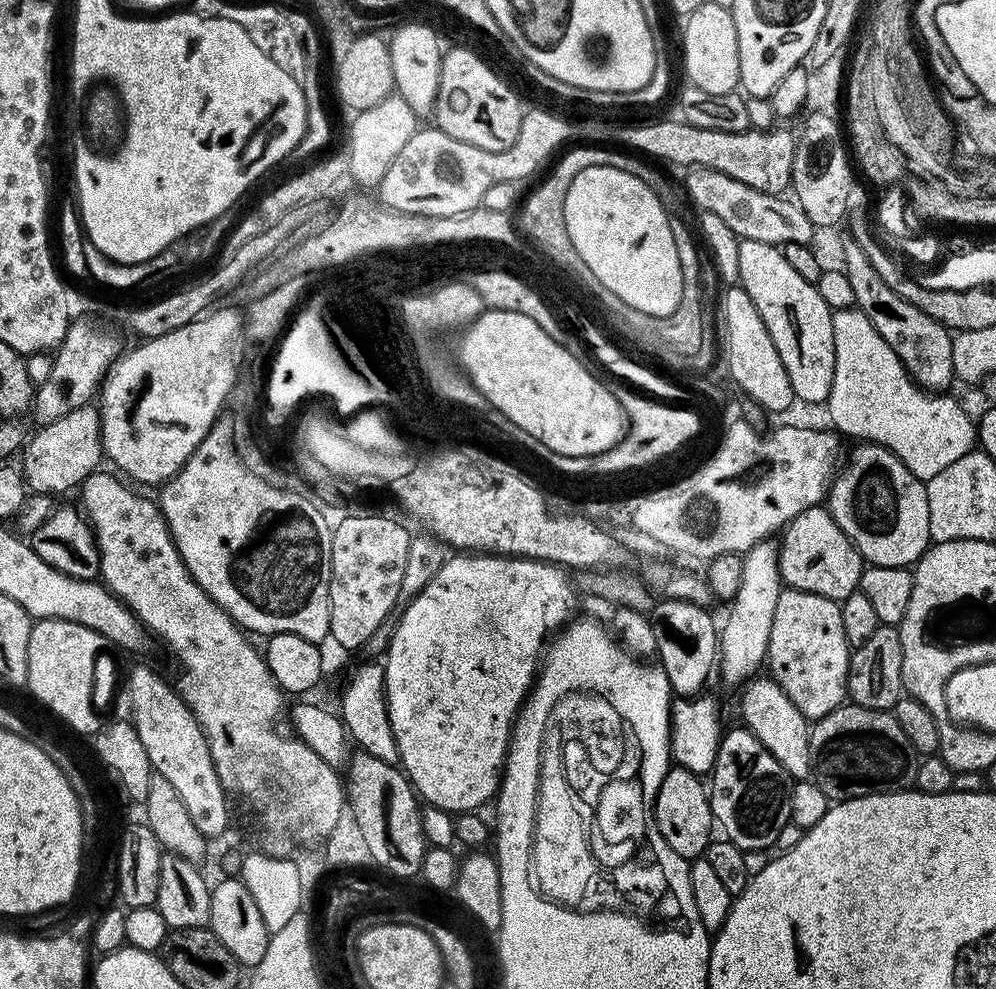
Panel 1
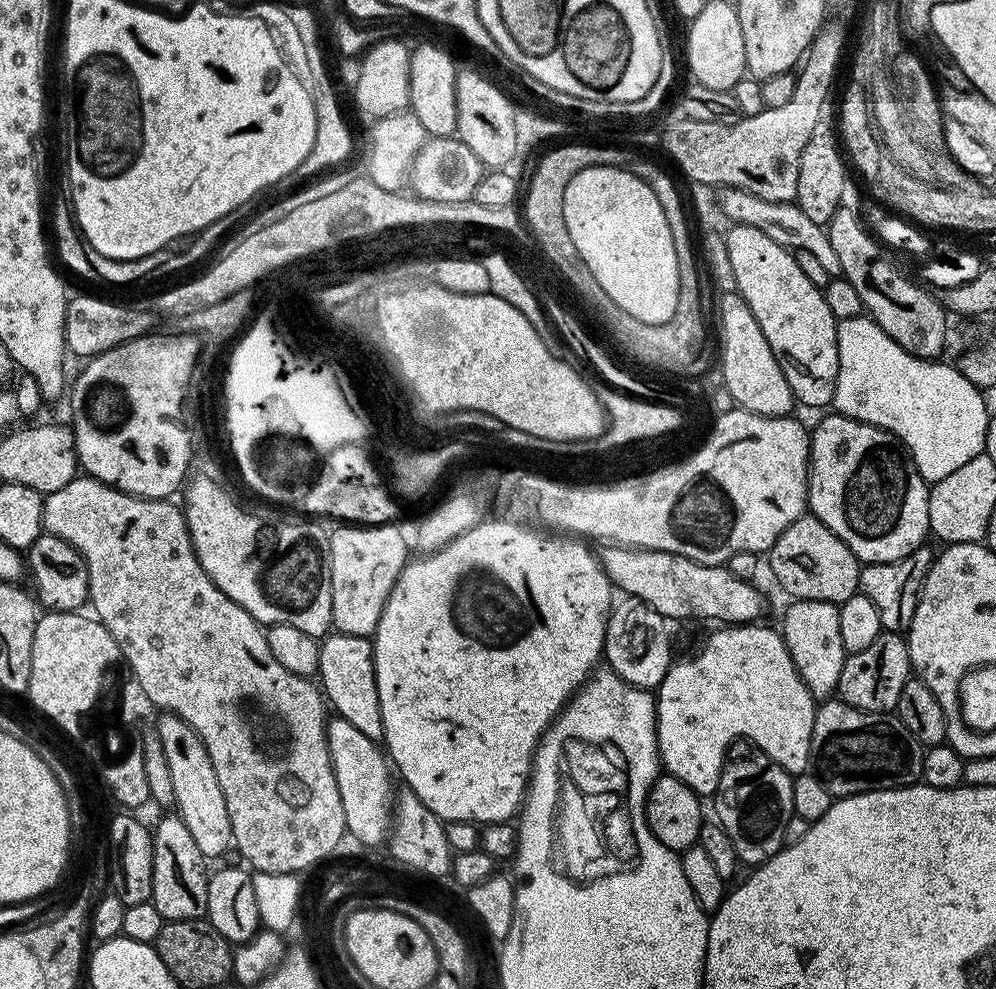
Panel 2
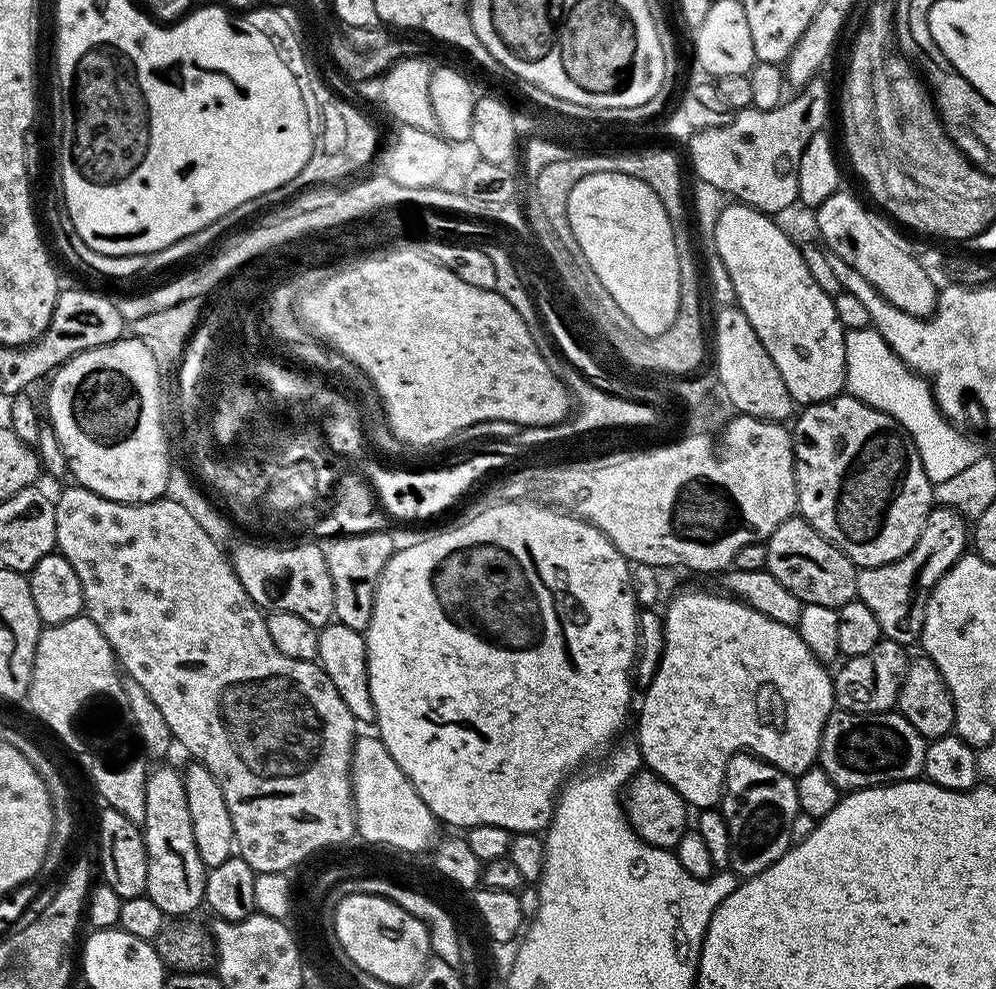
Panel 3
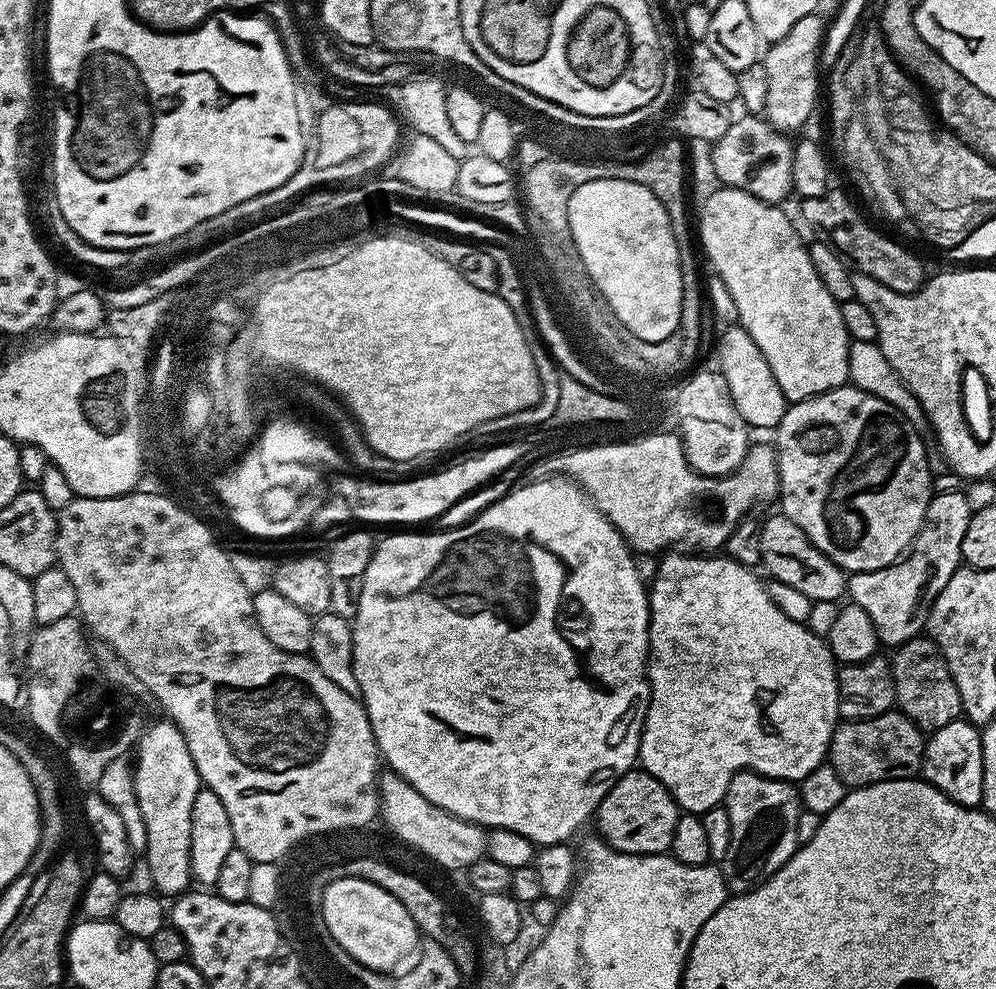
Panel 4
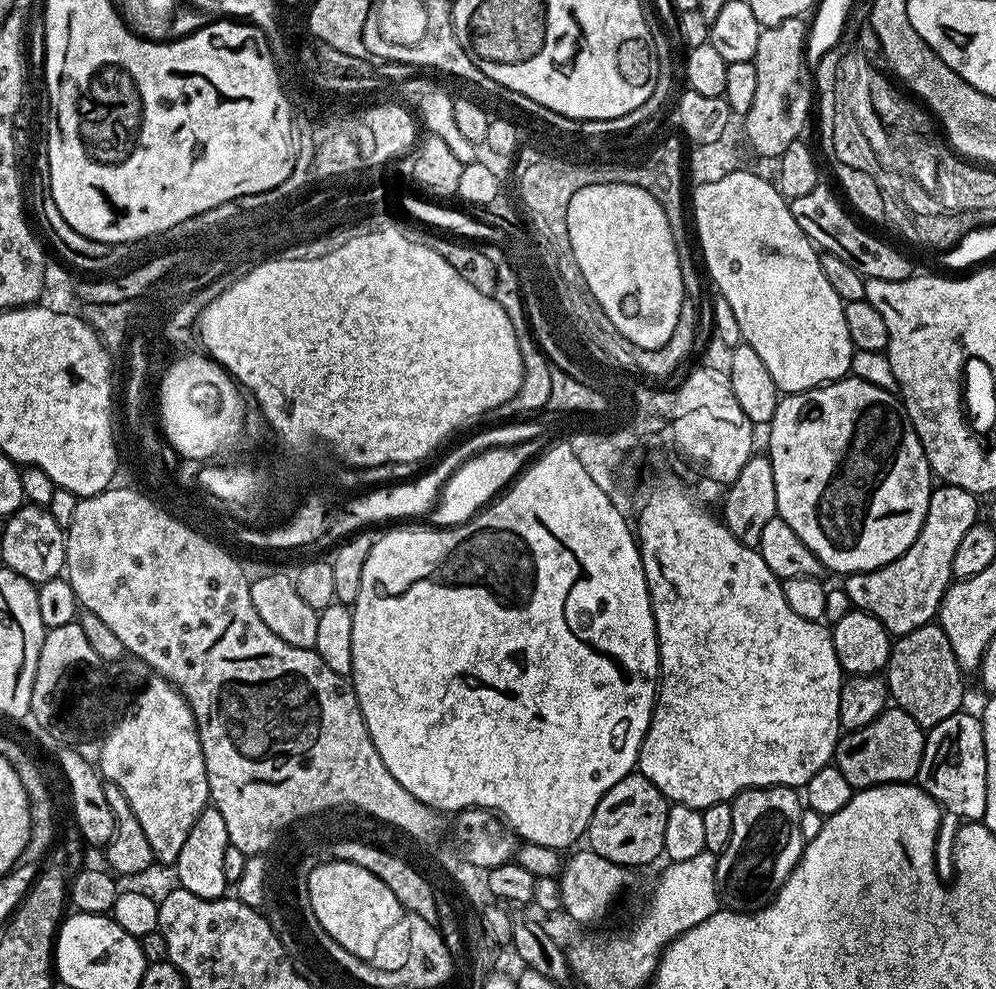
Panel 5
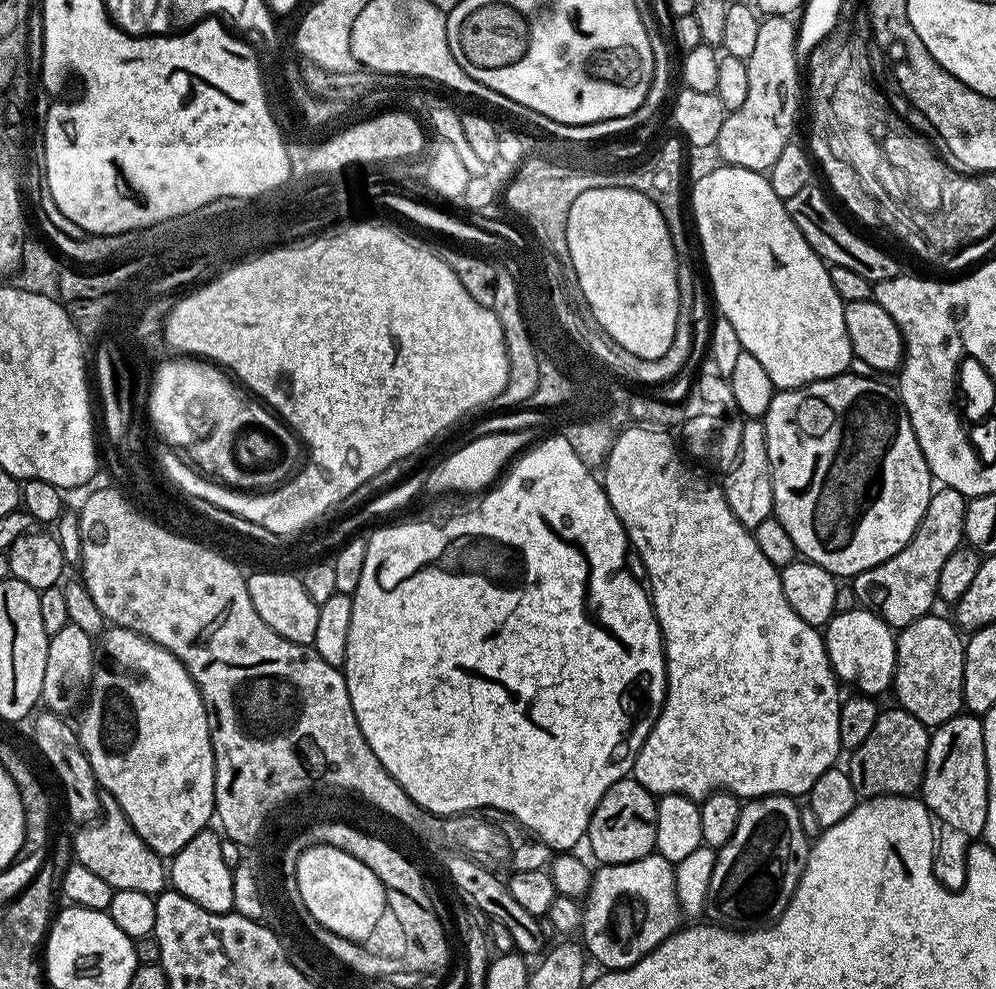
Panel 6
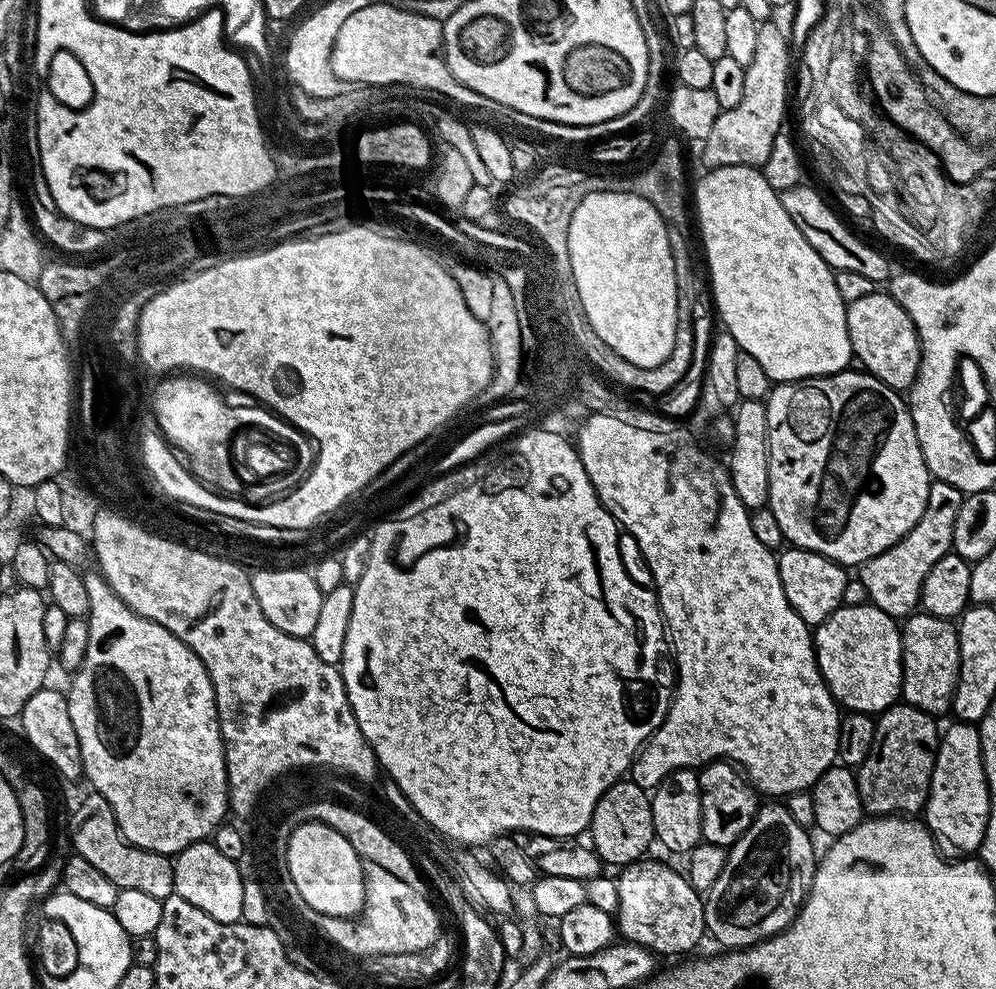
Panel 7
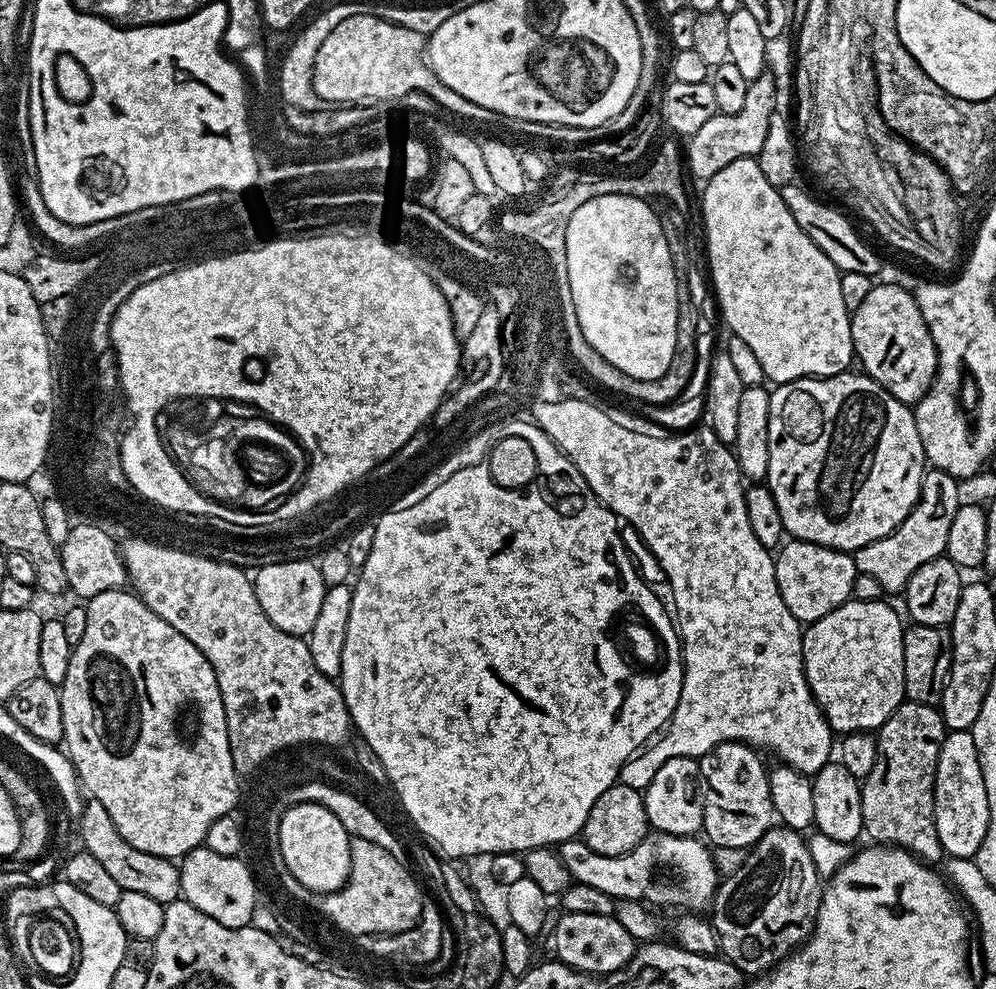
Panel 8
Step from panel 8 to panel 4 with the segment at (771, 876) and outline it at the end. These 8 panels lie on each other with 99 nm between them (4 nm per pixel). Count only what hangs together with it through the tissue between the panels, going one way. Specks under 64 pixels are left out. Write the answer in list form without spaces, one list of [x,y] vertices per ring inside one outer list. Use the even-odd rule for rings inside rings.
[[[747,771],[734,774],[726,807],[730,814],[730,850],[726,860],[740,872],[725,871],[724,883],[729,893],[739,894],[757,888],[795,854],[802,805],[795,783]]]

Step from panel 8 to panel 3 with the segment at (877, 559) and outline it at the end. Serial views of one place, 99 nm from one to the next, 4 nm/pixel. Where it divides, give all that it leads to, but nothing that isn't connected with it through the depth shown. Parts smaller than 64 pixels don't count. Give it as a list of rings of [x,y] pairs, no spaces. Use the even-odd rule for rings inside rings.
[[[933,507],[930,513],[930,522],[925,524],[918,542],[914,542],[912,549],[902,558],[898,558],[889,564],[874,566],[873,568],[860,568],[856,573],[856,599],[866,605],[878,621],[881,637],[885,640],[893,640],[905,646],[912,646],[919,641],[924,625],[924,615],[930,594],[934,586],[958,562],[960,556],[965,555],[970,544],[970,524],[960,513],[952,508]]]

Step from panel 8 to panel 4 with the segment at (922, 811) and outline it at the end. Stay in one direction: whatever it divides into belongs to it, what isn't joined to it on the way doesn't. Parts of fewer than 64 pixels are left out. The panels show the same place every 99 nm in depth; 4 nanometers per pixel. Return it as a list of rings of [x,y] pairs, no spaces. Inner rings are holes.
[[[899,710],[883,712],[865,720],[837,723],[827,759],[838,770],[845,786],[864,788],[887,780],[911,780],[924,763],[925,733]]]

